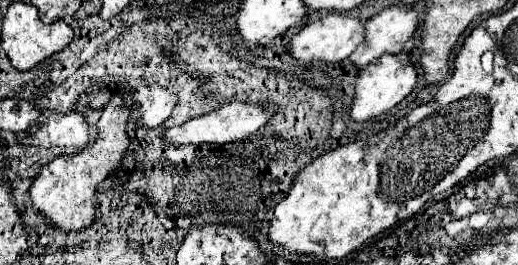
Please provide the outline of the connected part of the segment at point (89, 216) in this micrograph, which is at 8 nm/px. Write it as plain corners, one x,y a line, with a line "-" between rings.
109,101
103,107
103,115
97,123
99,133
95,143
87,145
83,151
75,155
61,155
53,159
49,165
41,169
41,173
35,177
33,185
29,187
29,195
33,199
33,205
45,215
45,219
65,231
79,231
95,221
95,193
99,183
121,165
121,159
131,145
131,139
127,135
127,121
129,121
131,109
125,107
121,101

